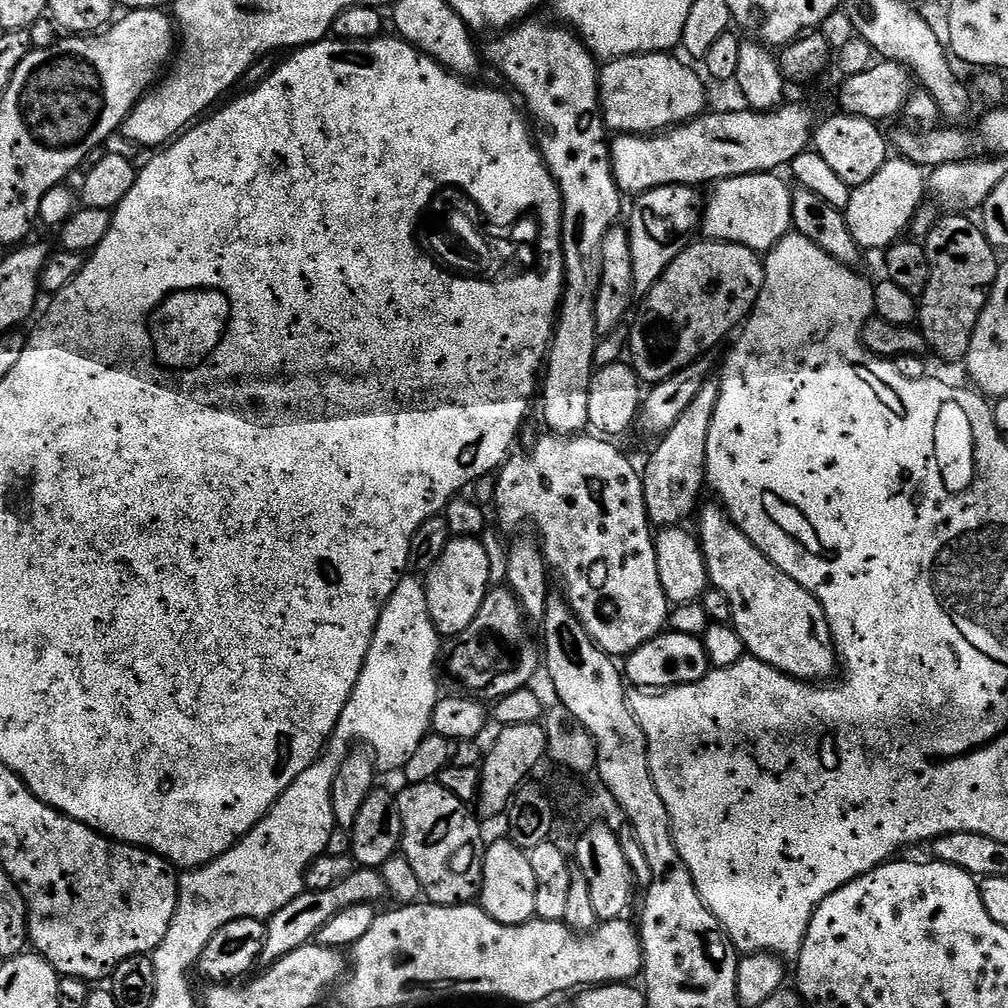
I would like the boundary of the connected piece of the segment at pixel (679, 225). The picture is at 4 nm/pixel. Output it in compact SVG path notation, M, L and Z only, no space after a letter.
M671 184L655 188L649 192L641 192L635 197L632 204L632 217L626 221L628 237L630 238L630 254L634 258L634 282L635 291L647 294L649 290L662 278L662 274L682 254L689 244L693 243L695 232L698 232L698 209L702 204L702 196L699 196L695 187L687 184Z

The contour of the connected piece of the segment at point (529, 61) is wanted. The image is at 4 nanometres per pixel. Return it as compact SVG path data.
M529 18L505 31L497 40L482 48L482 56L488 60L516 87L515 95L528 107L527 115L540 123L538 147L544 165L552 171L560 190L560 202L564 205L560 223L560 245L564 255L564 295L560 297L560 310L556 317L556 330L548 345L546 367L542 372L542 395L547 431L560 437L575 437L588 428L590 418L590 382L594 371L593 362L598 333L596 331L596 299L602 278L602 242L606 234L617 227L620 216L622 193L616 185L612 169L610 133L604 126L600 113L600 68L597 57L592 55L583 40L571 27L543 24L537 18Z

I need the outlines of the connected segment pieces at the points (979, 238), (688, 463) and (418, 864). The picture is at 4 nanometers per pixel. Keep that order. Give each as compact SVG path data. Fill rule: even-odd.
M944 214L935 221L934 227L928 231L923 241L928 255L928 285L924 295L919 297L918 330L924 336L924 343L933 348L944 360L963 361L970 350L970 338L974 338L974 330L978 326L978 318L988 301L988 293L996 280L998 267L997 249L986 238L983 228L975 219L964 214Z
M711 376L670 431L659 439L659 445L642 468L643 497L648 519L655 527L675 527L697 507L698 496L707 479L706 442L719 397L720 381Z
M438 782L404 786L396 805L402 818L402 855L418 876L423 899L430 904L473 903L480 895L486 847L477 813Z

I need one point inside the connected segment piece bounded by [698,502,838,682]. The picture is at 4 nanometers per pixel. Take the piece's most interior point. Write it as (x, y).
(780, 623)

